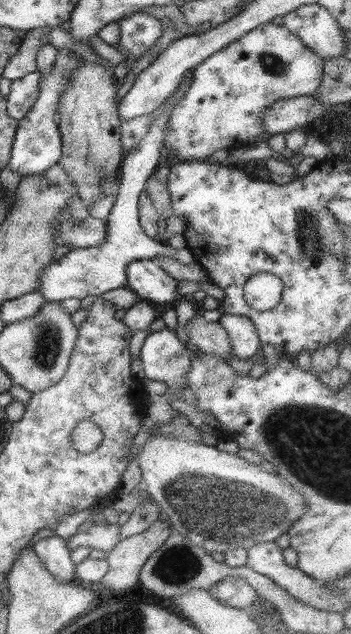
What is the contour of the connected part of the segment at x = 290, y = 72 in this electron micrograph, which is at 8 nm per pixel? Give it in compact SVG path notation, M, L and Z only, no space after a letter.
M271 22L260 24L252 30L246 32L246 34L238 37L236 40L228 43L226 47L220 48L216 53L208 56L202 63L193 68L193 75L191 79L190 87L187 88L186 94L179 100L177 105L171 110L167 127L165 128L164 135L164 151L168 154L168 158L162 158L162 162L166 162L170 167L178 162L200 162L211 160L211 154L214 151L222 149L230 151L231 149L238 147L246 147L246 145L253 143L256 137L260 137L263 131L263 114L267 111L269 106L272 106L275 102L280 102L286 99L296 98L299 96L312 96L313 92L319 87L322 80L322 65L323 59L318 57L312 50L308 49L300 39L293 33L290 33L282 25L274 25Z

